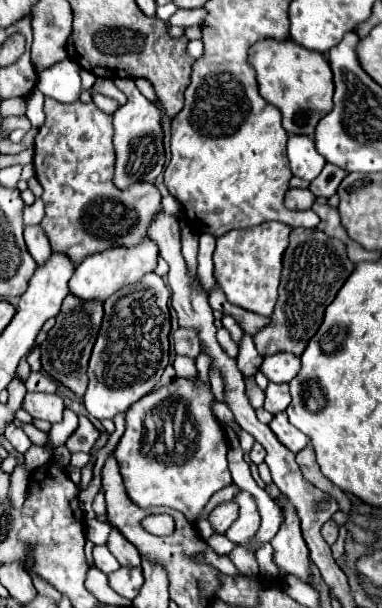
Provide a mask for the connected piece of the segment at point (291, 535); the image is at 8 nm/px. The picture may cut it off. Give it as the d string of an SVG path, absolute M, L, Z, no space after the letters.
M281 495L275 501L281 503L283 517L285 517L279 533L271 539L271 545L275 549L275 563L283 571L307 583L309 581L309 549L301 537L297 511L293 509L293 505L289 505L289 499L285 495Z

